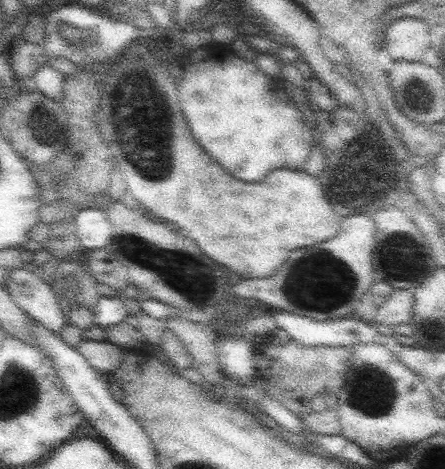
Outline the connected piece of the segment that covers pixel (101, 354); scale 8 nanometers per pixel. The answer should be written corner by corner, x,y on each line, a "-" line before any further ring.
82,341
78,345
78,353
86,357
86,361
100,373
116,371
124,359
124,351
110,341

